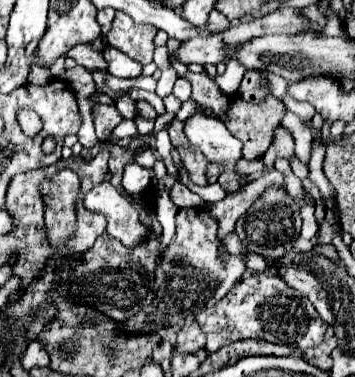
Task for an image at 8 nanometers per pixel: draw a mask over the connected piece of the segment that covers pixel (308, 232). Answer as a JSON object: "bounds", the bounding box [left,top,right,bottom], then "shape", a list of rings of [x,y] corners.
{"bounds":[301,204,317,238],"shape":[[[305,204],[305,210],[301,212],[303,216],[303,230],[301,230],[301,238],[313,238],[315,232],[317,232],[317,220],[315,220],[315,214],[313,214],[313,206]]]}

